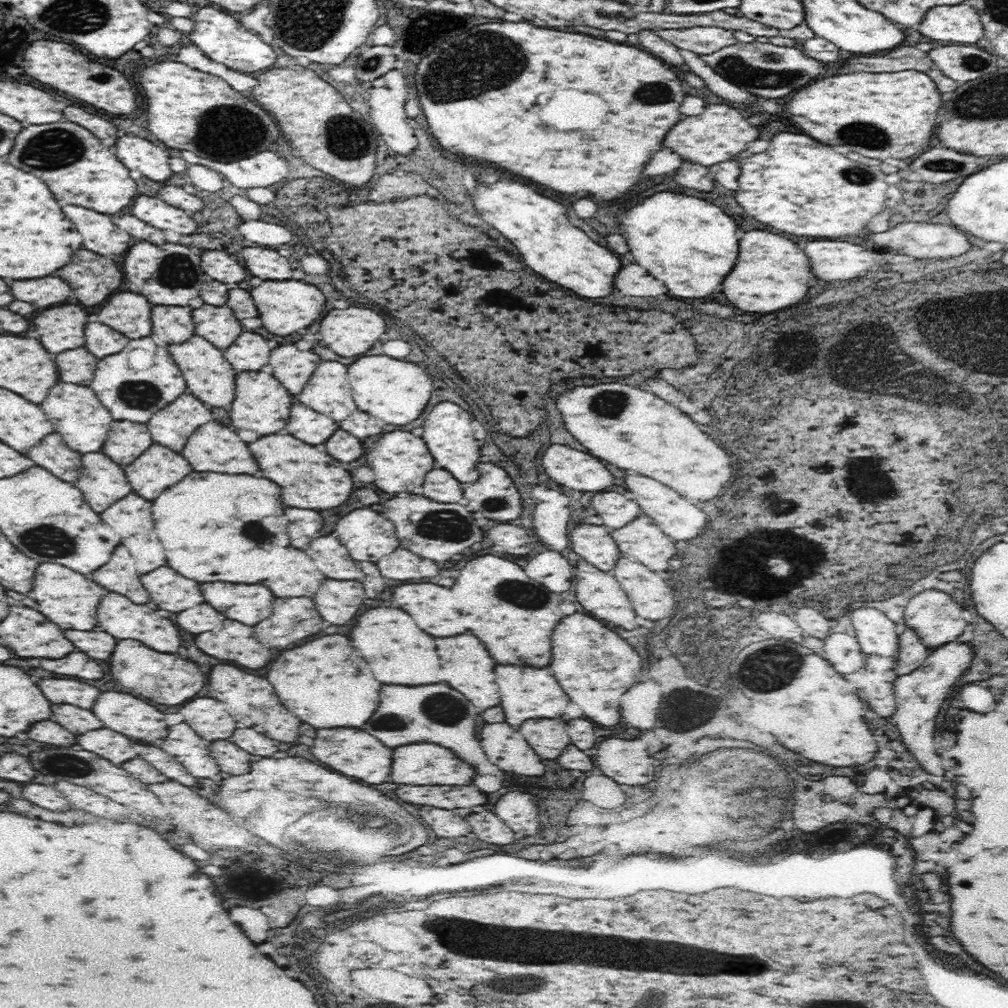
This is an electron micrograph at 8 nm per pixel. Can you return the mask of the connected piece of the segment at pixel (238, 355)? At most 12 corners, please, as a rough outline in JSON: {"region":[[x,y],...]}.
{"region":[[244,332],[224,350],[240,372],[268,370],[266,338]]}

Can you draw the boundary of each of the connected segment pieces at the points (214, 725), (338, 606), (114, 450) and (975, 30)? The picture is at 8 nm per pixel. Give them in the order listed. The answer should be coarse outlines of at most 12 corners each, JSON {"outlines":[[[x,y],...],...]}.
{"outlines":[[[214,698],[178,708],[198,736],[214,742],[234,734],[236,720]],[[324,580],[314,602],[326,622],[358,616],[364,588]],[[110,424],[102,452],[126,468],[154,444],[148,424]],[[970,4],[934,6],[924,40],[974,46],[984,38]]]}

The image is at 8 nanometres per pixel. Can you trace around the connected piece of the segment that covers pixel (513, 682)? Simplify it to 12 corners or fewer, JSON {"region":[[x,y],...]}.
{"region":[[496,666],[506,722],[562,716],[568,696],[548,670]]}

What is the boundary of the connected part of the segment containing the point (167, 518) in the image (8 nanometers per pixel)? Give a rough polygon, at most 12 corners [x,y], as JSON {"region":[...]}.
{"region":[[190,472],[152,502],[168,566],[258,584],[288,548],[280,488]]}

